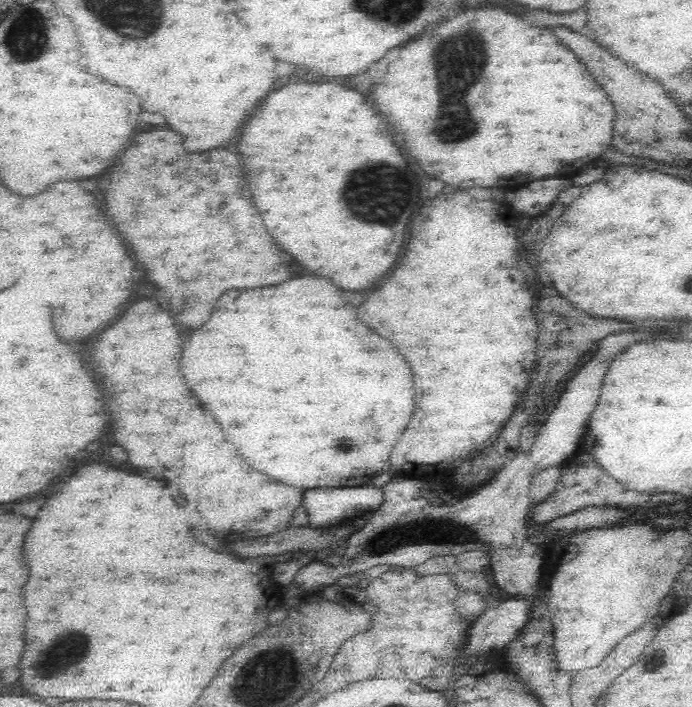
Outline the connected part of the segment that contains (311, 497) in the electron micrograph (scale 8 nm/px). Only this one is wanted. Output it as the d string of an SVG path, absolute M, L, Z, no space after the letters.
M372 482L368 485L360 485L356 488L314 488L304 494L304 506L306 509L308 524L312 528L331 528L346 520L358 518L360 515L370 515L377 511L384 502L381 482Z

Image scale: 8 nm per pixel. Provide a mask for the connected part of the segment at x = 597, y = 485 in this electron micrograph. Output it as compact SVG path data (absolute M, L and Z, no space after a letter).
M580 454L580 456L575 455L572 459L564 462L562 465L562 476L560 476L560 482L556 484L554 494L550 494L542 504L533 505L529 520L533 527L538 528L542 524L560 518L560 516L572 515L574 512L592 506L597 506L598 508L607 506L608 508L622 510L624 508L627 510L628 506L634 506L634 509L640 510L645 514L657 516L659 510L656 510L656 506L668 504L672 500L674 500L672 494L654 494L654 496L648 496L648 494L636 494L636 492L624 490L614 478L604 473L596 464L592 464L592 460L588 460L588 454Z

